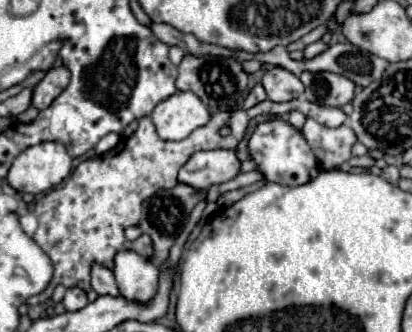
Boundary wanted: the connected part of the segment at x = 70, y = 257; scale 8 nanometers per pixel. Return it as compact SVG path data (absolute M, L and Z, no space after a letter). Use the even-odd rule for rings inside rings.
M296 98L292 102L272 102L272 100L264 100L256 106L250 108L250 112L246 110L238 110L238 112L214 112L208 120L206 126L200 126L200 130L194 130L188 138L184 140L178 140L178 142L166 142L166 140L160 140L160 136L156 134L154 130L154 124L148 116L140 118L140 126L138 130L126 138L126 140L120 140L116 148L112 148L110 152L106 152L104 156L96 156L96 158L90 158L90 160L84 160L76 166L76 170L72 172L72 176L66 180L66 184L58 190L50 190L42 200L36 202L36 208L34 208L34 216L38 218L38 230L36 234L32 236L34 242L50 256L52 264L54 264L54 278L52 282L48 284L48 288L36 296L32 296L28 300L28 304L42 304L46 302L50 296L52 296L52 290L54 286L58 284L64 284L66 288L70 286L78 286L82 290L88 290L90 288L90 266L92 262L100 262L104 264L106 268L112 268L112 258L116 252L120 250L134 250L146 258L152 256L152 240L142 234L140 238L136 238L134 242L130 242L126 236L124 236L124 228L128 226L138 226L140 222L140 206L142 202L156 194L156 190L162 190L162 188L174 188L178 184L176 180L176 174L180 170L180 166L198 150L216 150L216 148L230 148L234 150L238 146L238 142L244 138L244 132L246 132L246 126L250 122L252 116L258 116L258 114L286 114L286 112L292 112L292 110L300 110L304 116L312 116L316 122L324 124L324 126L330 126L330 128L336 128L336 126L342 126L346 122L346 114L342 112L342 108L330 108L330 106L316 106L314 102L308 102L304 98ZM224 124L230 124L232 126L232 132L230 136L220 136L220 128Z

